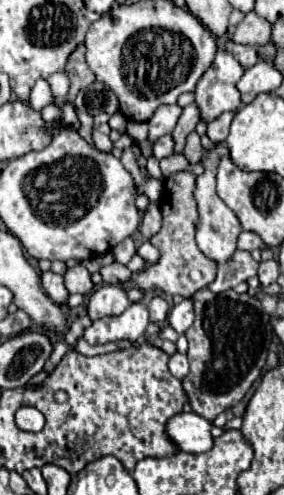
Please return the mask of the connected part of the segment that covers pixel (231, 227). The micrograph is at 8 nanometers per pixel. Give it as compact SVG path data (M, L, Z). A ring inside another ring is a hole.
M216 144L214 150L208 150L202 160L202 166L206 172L202 176L198 176L198 180L196 180L196 202L198 202L198 212L200 212L200 222L196 226L196 242L200 244L200 250L216 264L232 258L232 254L236 252L238 234L242 232L242 226L240 226L236 214L216 194L216 166L222 156L228 156L228 148L224 144Z

